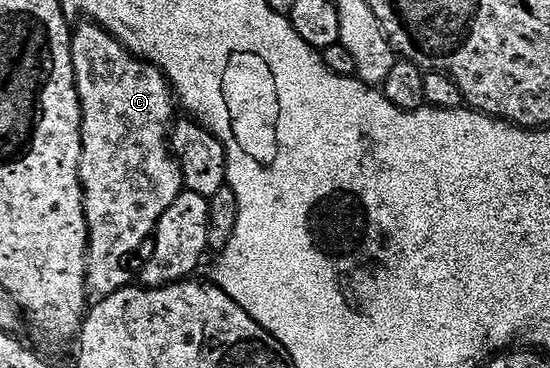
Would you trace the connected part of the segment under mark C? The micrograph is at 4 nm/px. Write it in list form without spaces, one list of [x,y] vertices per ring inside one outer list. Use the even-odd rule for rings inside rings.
[[[84,22],[84,25],[79,29],[78,27],[74,32],[74,51],[80,55],[80,60],[84,63],[87,70],[86,79],[81,79],[80,93],[82,102],[82,134],[81,142],[84,145],[83,159],[86,161],[86,169],[83,171],[82,179],[87,188],[86,192],[86,215],[88,222],[88,264],[87,264],[87,280],[88,287],[93,295],[103,298],[105,296],[112,296],[121,289],[129,287],[132,280],[128,272],[126,262],[130,256],[134,255],[144,244],[153,237],[158,222],[162,218],[164,211],[171,206],[175,199],[181,194],[184,188],[184,177],[180,174],[180,165],[177,157],[172,152],[176,152],[180,146],[180,130],[181,123],[174,118],[176,112],[175,108],[180,104],[179,99],[174,98],[176,95],[173,85],[168,81],[168,77],[164,73],[164,64],[160,61],[152,60],[151,56],[145,55],[121,45],[120,41],[109,36],[103,28],[91,23]]]

